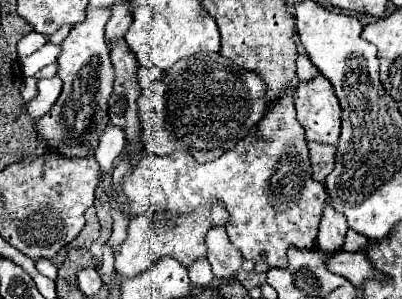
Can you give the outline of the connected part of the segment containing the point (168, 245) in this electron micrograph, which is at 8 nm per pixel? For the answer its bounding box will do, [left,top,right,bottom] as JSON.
[116,207,228,277]

